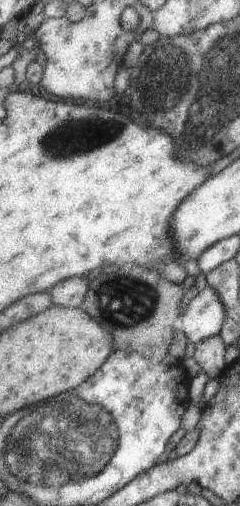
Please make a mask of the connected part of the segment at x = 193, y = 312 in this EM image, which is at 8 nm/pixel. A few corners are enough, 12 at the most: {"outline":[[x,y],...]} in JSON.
{"outline":[[206,286],[189,300],[177,325],[196,344],[217,335],[224,307]]}

